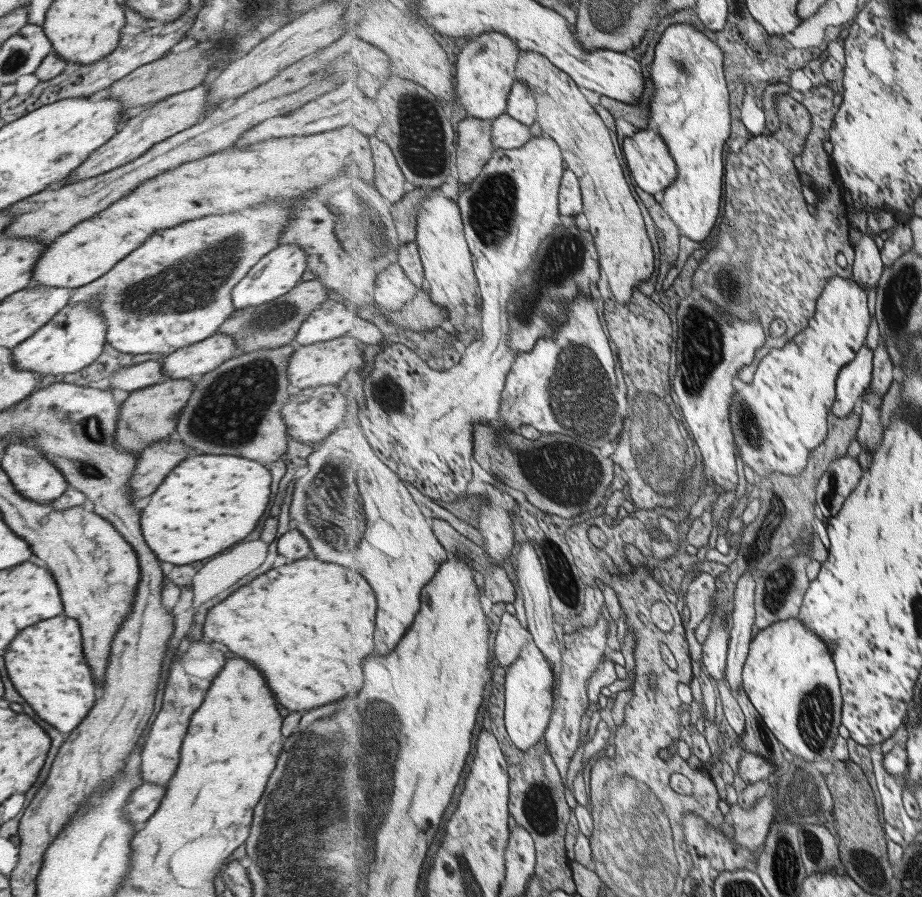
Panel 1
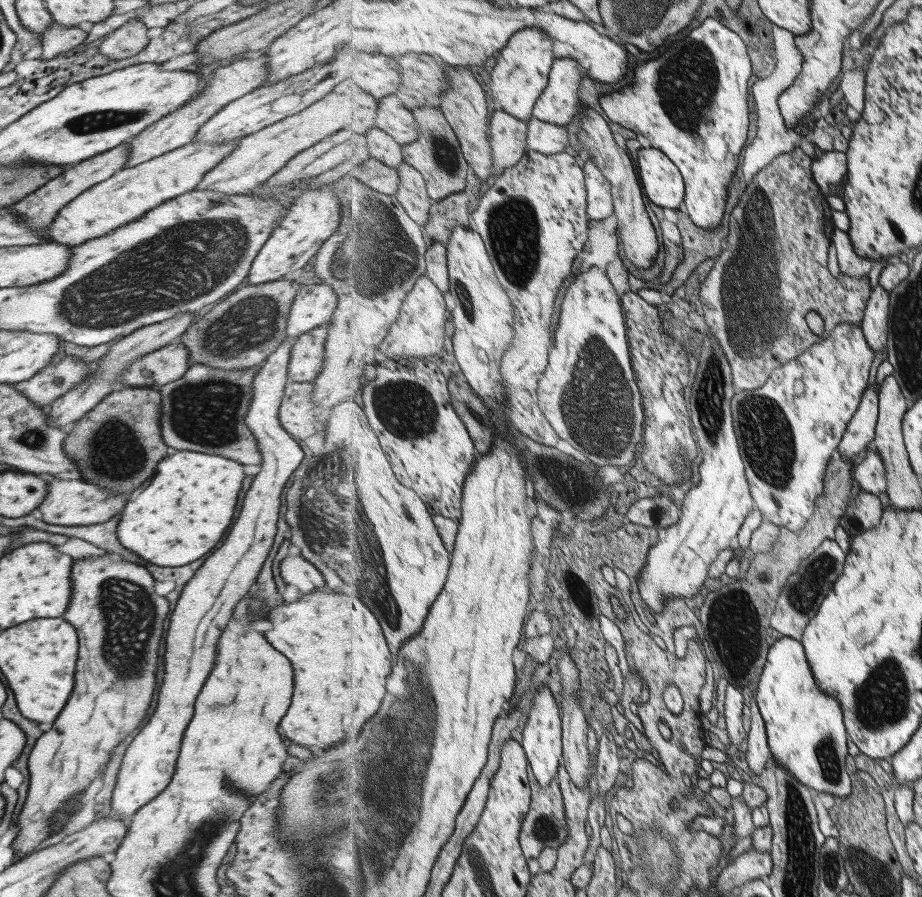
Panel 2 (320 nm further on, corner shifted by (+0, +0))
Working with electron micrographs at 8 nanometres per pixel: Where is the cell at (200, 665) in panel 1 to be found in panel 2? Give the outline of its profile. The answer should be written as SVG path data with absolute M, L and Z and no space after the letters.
M285 336L273 352L265 355L263 366L253 378L251 404L247 407L244 421L255 439L261 462L258 464L258 473L251 480L251 488L241 498L239 516L233 520L223 544L203 560L203 566L199 566L195 576L183 585L169 616L163 655L163 672L167 674L163 674L163 682L155 698L155 709L149 721L133 737L123 753L110 796L111 815L120 818L125 826L135 811L155 798L172 777L180 740L192 717L194 706L191 704L194 704L195 696L214 663L217 638L228 623L235 604L256 582L275 536L275 522L281 504L279 494L303 458L296 440L287 434L277 418L284 385L288 383L286 368L292 343Z

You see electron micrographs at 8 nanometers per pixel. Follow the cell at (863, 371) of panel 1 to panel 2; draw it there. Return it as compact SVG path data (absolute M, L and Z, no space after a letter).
M875 382L871 388L867 387L863 392L861 404L853 420L849 422L843 440L839 442L838 450L844 458L855 460L871 442L875 441L875 428L880 415L879 392Z

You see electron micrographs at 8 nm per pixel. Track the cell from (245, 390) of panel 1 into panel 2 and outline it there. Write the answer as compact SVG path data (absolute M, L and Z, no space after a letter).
M263 363L242 370L213 369L195 364L189 366L177 381L156 386L161 395L158 421L165 446L175 450L219 454L242 465L258 465L261 457L251 431L245 426L244 416L251 404L253 378Z

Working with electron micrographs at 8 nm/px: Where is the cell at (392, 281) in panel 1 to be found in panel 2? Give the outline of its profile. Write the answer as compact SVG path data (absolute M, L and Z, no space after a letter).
M423 275L413 286L404 300L400 317L393 324L388 337L380 346L381 357L399 362L405 358L433 359L445 352L445 326L447 326L447 302L443 291L429 278Z

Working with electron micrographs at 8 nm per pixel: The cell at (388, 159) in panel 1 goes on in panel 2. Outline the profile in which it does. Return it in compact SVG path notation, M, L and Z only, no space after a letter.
M406 161L396 169L401 175L400 187L396 197L405 207L408 215L423 227L429 222L431 207L435 201L429 194L427 181Z

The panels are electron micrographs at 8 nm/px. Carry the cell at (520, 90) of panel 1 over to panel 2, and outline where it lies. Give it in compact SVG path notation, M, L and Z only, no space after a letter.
M556 58L550 74L550 85L535 105L533 117L556 125L573 122L580 110L579 90L586 72L574 58Z

